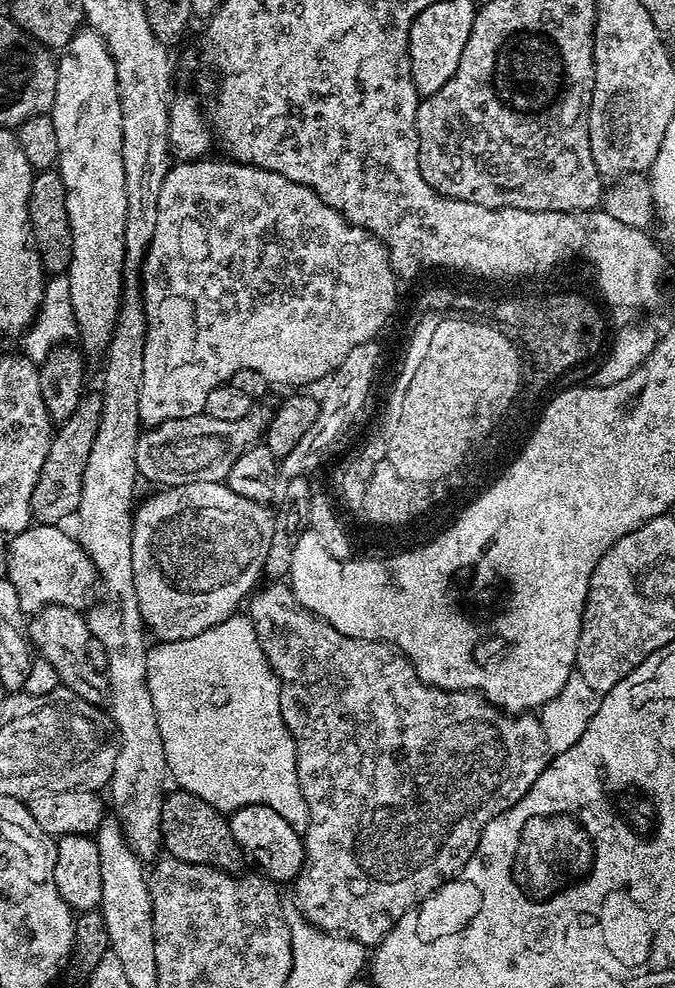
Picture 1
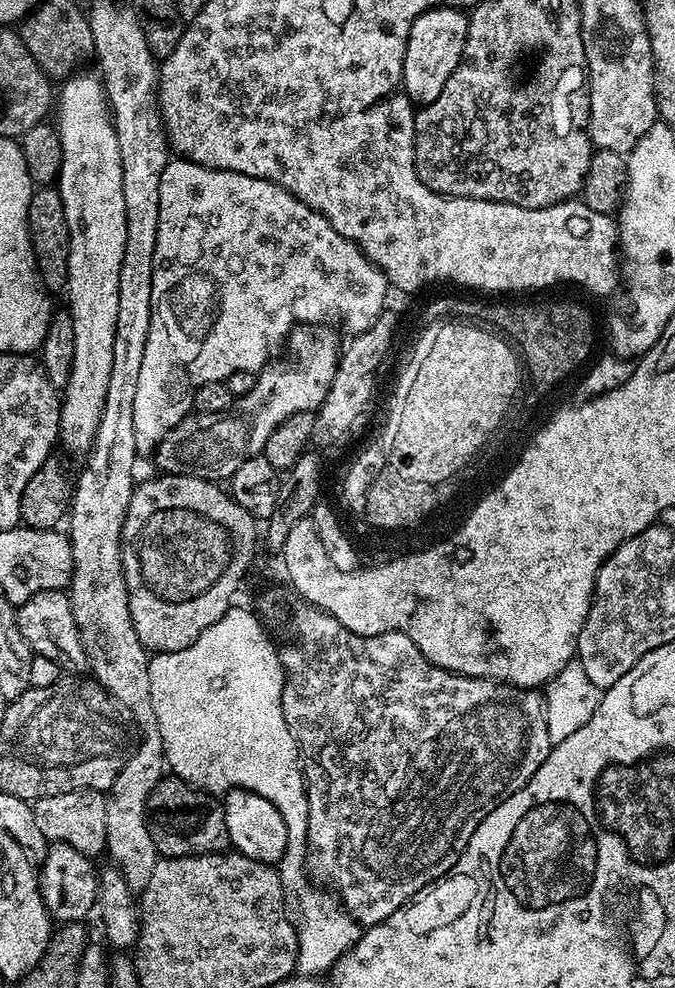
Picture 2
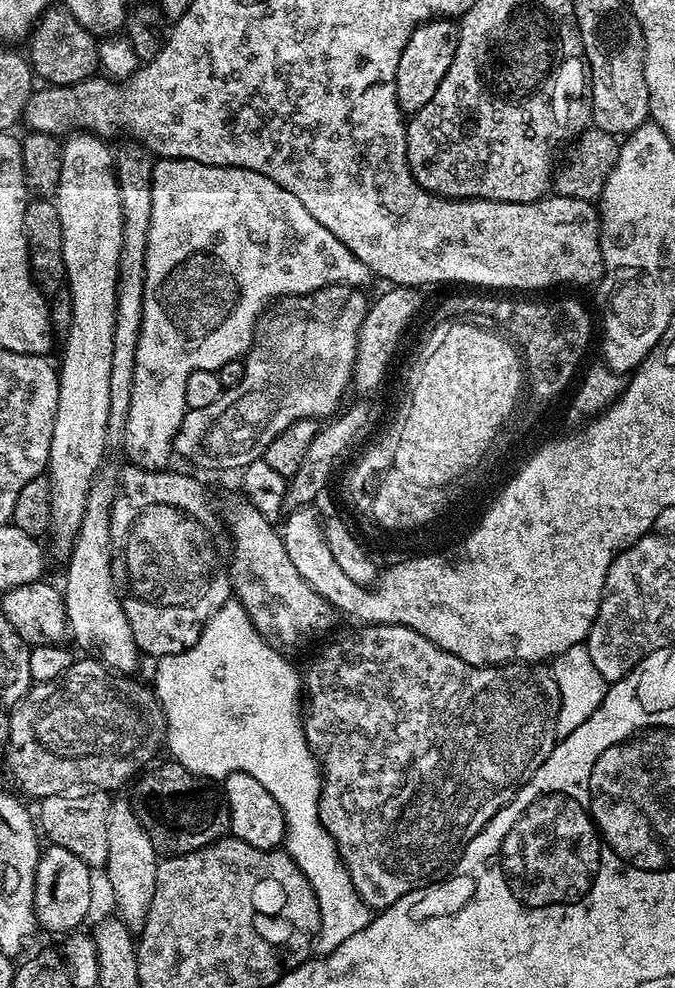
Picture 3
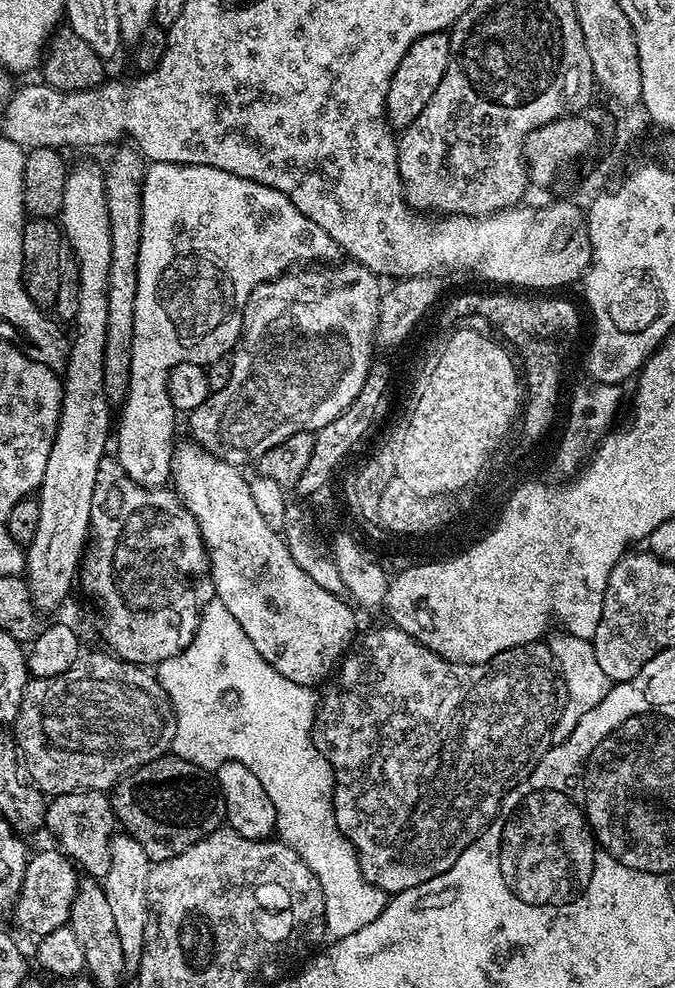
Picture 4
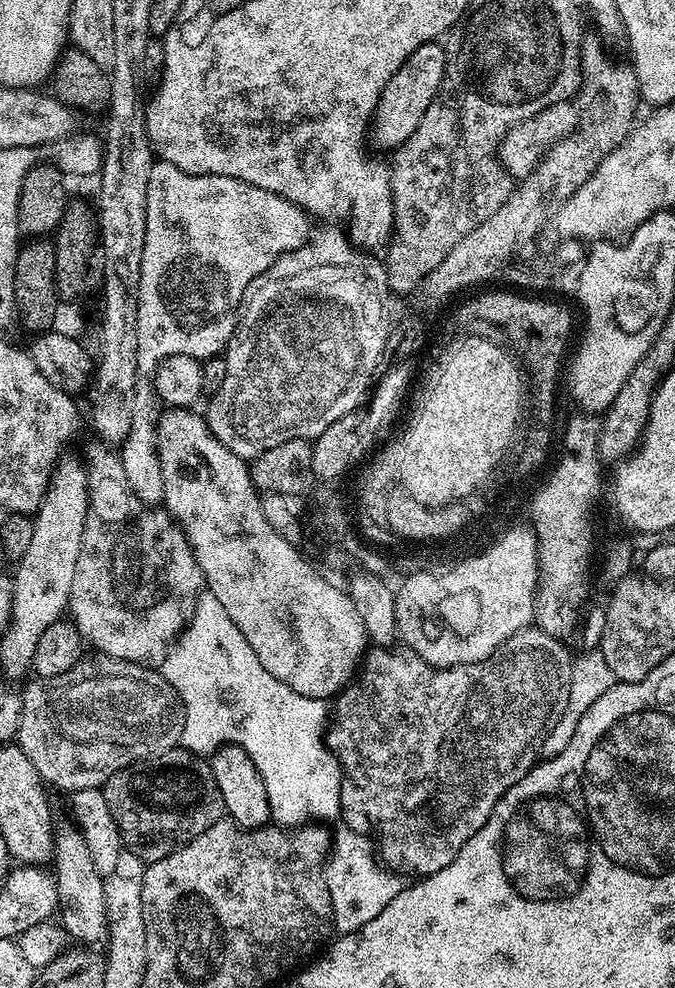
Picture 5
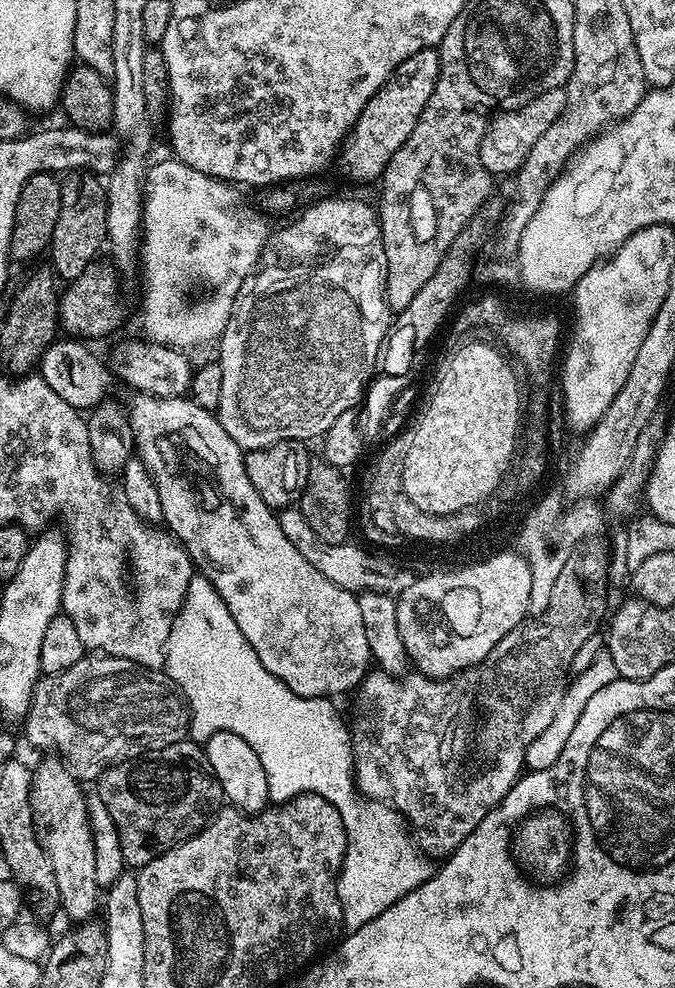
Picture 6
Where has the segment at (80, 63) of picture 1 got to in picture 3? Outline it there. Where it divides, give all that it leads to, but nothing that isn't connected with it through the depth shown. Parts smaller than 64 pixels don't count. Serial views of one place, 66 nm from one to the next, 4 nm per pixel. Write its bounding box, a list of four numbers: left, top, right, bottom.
[46,130,124,558]

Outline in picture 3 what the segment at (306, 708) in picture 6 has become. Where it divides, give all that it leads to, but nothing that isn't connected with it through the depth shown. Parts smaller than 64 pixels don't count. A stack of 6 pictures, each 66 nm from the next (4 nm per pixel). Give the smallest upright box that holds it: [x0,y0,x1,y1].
[154,598,336,860]

